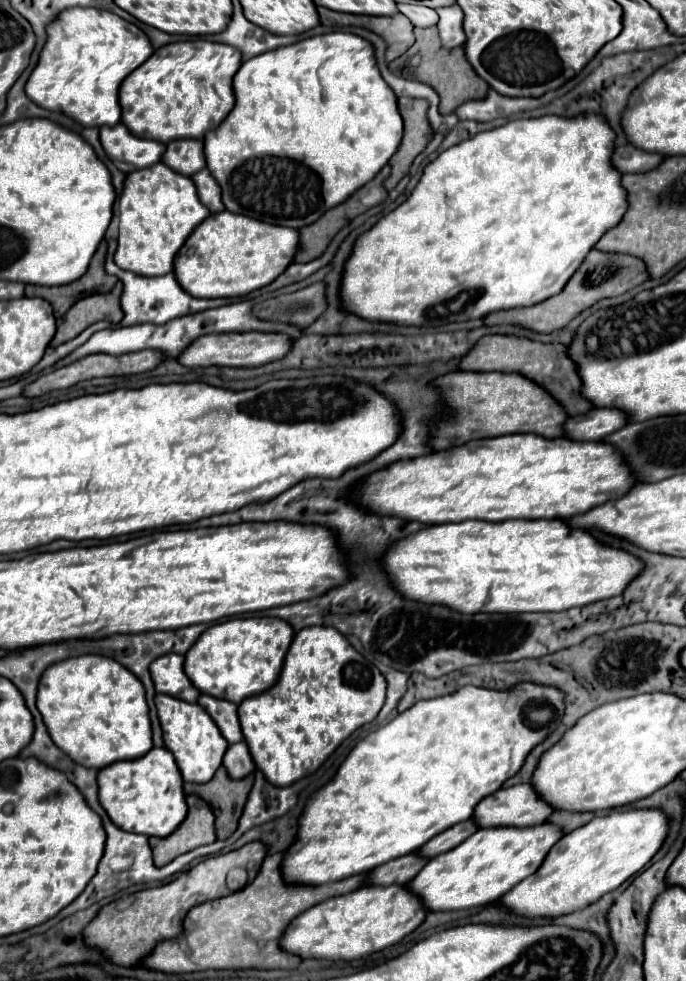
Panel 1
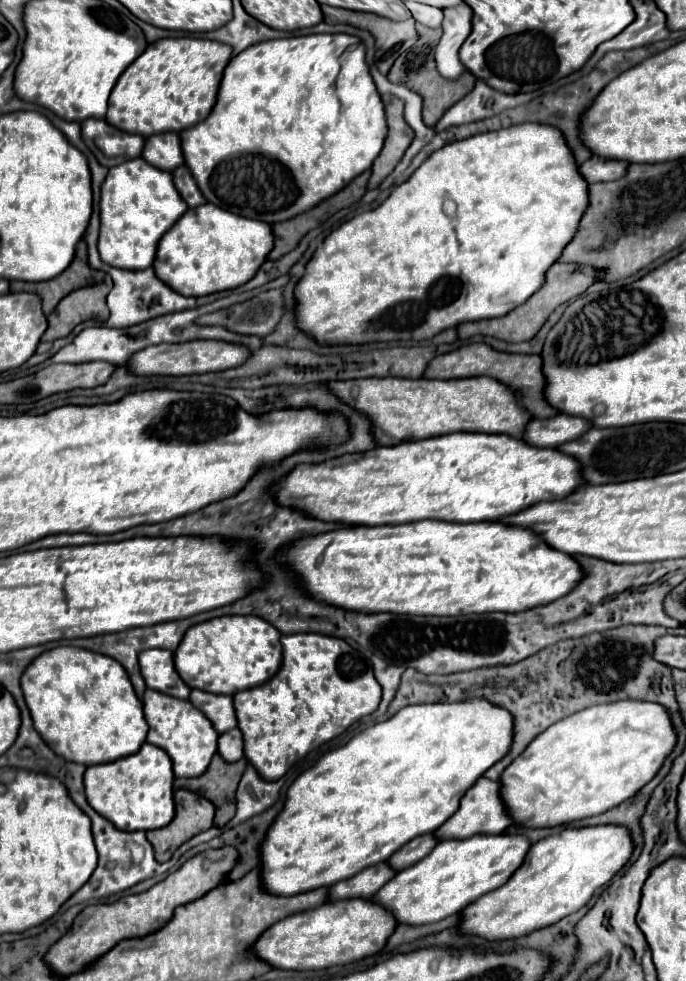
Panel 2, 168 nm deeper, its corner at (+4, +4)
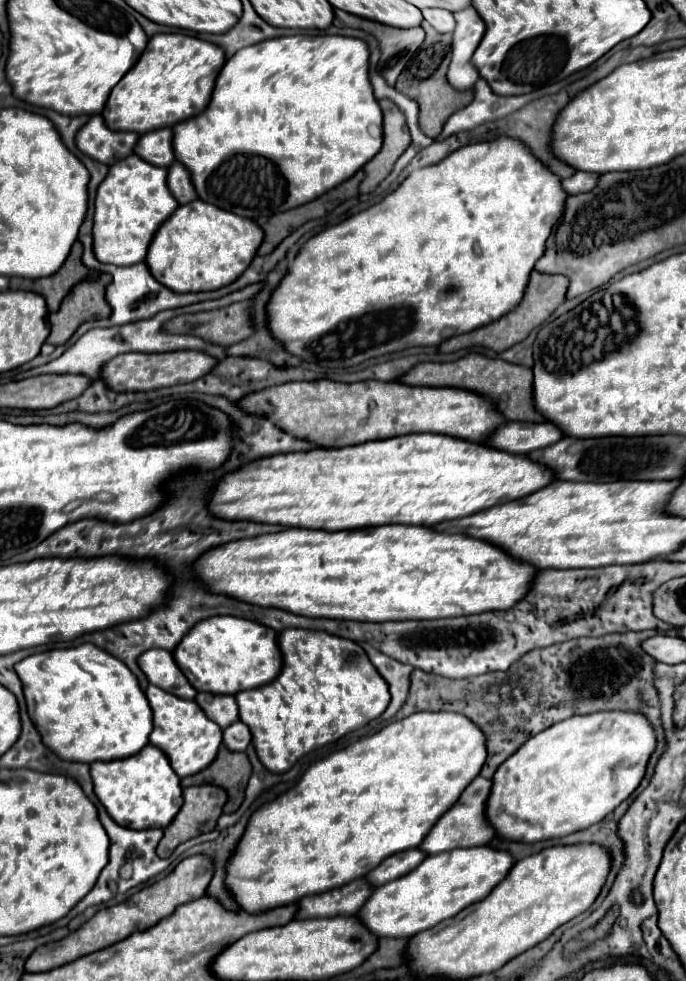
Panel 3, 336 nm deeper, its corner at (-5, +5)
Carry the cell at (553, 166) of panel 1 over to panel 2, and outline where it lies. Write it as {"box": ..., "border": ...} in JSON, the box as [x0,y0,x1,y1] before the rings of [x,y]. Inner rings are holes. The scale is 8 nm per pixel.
{"box":[296,122,590,344],"border":[[[524,122],[524,124],[516,124],[516,126],[510,126],[510,128],[502,128],[502,130],[496,130],[496,132],[484,132],[484,134],[476,134],[476,136],[470,136],[470,138],[464,138],[464,140],[458,140],[458,142],[450,142],[446,144],[444,148],[436,150],[434,154],[428,156],[428,160],[400,186],[394,188],[394,192],[384,200],[384,204],[380,204],[376,210],[370,210],[370,212],[364,212],[364,214],[358,214],[354,216],[352,220],[344,222],[338,230],[334,230],[324,242],[322,246],[318,248],[318,252],[314,254],[314,258],[306,264],[306,274],[304,278],[298,282],[296,286],[296,300],[298,300],[298,328],[302,328],[304,332],[308,332],[310,336],[314,336],[320,344],[364,344],[364,342],[386,342],[386,340],[428,340],[432,338],[434,334],[438,334],[440,330],[444,328],[450,328],[450,326],[456,326],[456,324],[462,324],[462,322],[468,322],[468,320],[482,320],[482,318],[498,318],[498,316],[504,316],[506,312],[510,312],[510,308],[516,308],[518,304],[524,304],[534,292],[538,292],[538,288],[542,288],[544,280],[546,280],[546,272],[552,264],[558,262],[558,258],[562,256],[564,248],[570,244],[570,240],[574,240],[574,234],[578,232],[578,226],[580,226],[580,220],[582,216],[586,214],[590,206],[590,194],[588,194],[588,182],[584,180],[584,176],[578,172],[578,164],[574,160],[574,154],[572,150],[566,146],[566,138],[562,134],[560,128],[556,126],[550,126],[550,124],[536,124],[536,122]],[[447,199],[454,200],[458,208],[448,208],[446,206]]]}

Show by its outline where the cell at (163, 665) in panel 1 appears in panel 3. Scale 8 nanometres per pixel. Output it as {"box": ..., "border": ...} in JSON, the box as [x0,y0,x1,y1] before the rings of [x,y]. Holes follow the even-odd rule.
{"box":[137,649,197,699],"border":[[[151,649],[137,659],[141,671],[147,675],[149,683],[161,687],[163,691],[177,695],[181,699],[195,699],[197,691],[187,683],[185,675],[179,671],[173,655],[163,649]]]}

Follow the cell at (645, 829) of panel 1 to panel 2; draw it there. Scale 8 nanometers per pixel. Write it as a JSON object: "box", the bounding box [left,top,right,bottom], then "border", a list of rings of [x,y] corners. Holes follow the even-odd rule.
{"box":[462,824,634,940],"border":[[[618,824],[566,828],[532,844],[526,864],[494,892],[478,898],[462,910],[462,932],[488,940],[506,940],[550,926],[568,914],[578,912],[592,894],[610,882],[630,860],[634,842],[630,830]]]}

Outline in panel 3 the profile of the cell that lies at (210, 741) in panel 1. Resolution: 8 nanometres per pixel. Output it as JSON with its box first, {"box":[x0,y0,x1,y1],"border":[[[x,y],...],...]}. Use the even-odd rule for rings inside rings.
{"box":[145,685,221,777],"border":[[[149,685],[145,695],[153,711],[153,731],[149,735],[149,743],[167,755],[173,771],[179,777],[189,777],[203,771],[217,755],[217,749],[221,745],[221,729],[215,727],[207,715],[203,715],[195,701],[179,699],[155,685]]]}

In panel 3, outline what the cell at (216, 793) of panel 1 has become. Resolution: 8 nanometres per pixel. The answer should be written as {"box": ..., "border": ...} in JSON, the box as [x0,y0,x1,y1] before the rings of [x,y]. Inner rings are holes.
{"box":[189,747,251,813],"border":[[[219,747],[219,753],[211,767],[207,767],[203,773],[195,773],[189,777],[191,785],[219,785],[227,791],[229,799],[225,803],[225,813],[237,811],[237,807],[243,801],[247,779],[251,775],[251,763],[245,753],[231,753],[227,747]]]}

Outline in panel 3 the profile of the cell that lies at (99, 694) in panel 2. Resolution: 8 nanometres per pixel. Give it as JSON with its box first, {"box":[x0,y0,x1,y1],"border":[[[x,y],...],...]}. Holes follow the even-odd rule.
{"box":[15,643,153,761],"border":[[[93,643],[29,655],[15,665],[15,671],[23,683],[27,713],[41,741],[61,759],[113,761],[131,757],[147,745],[153,723],[145,693],[119,659]]]}

